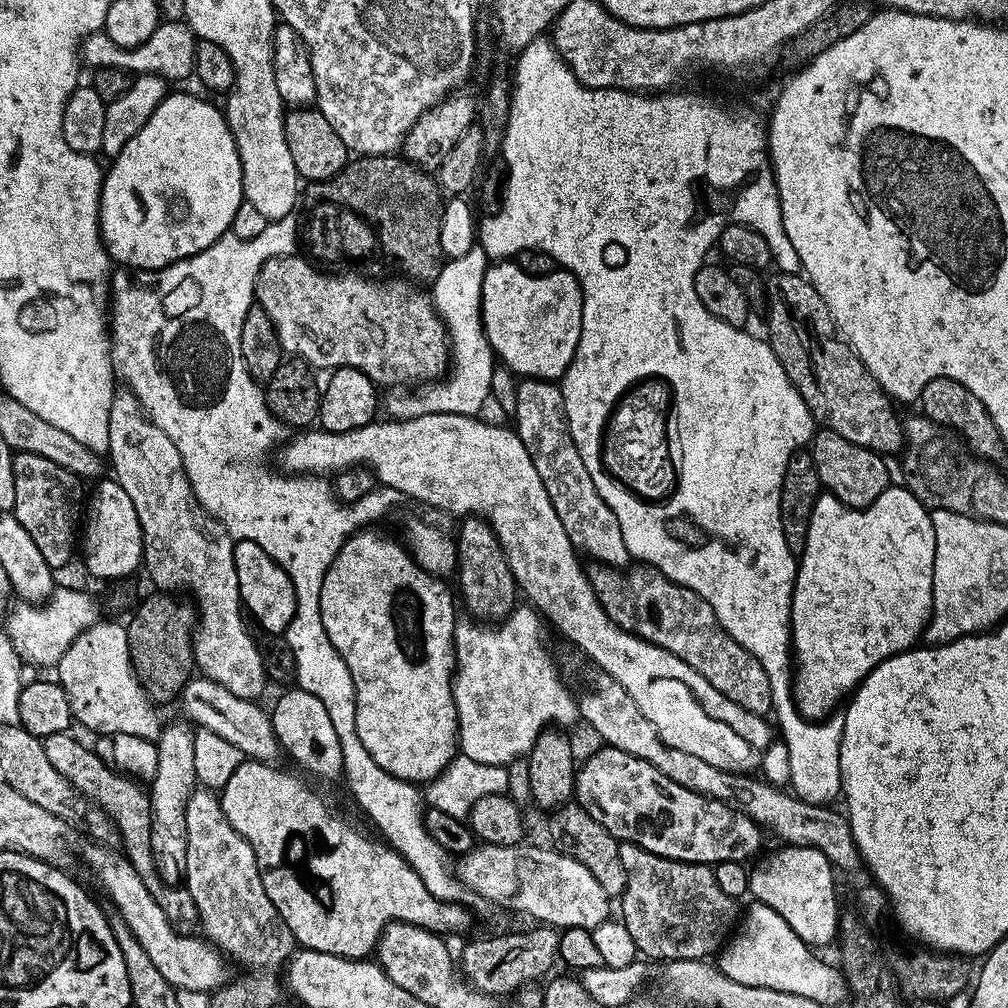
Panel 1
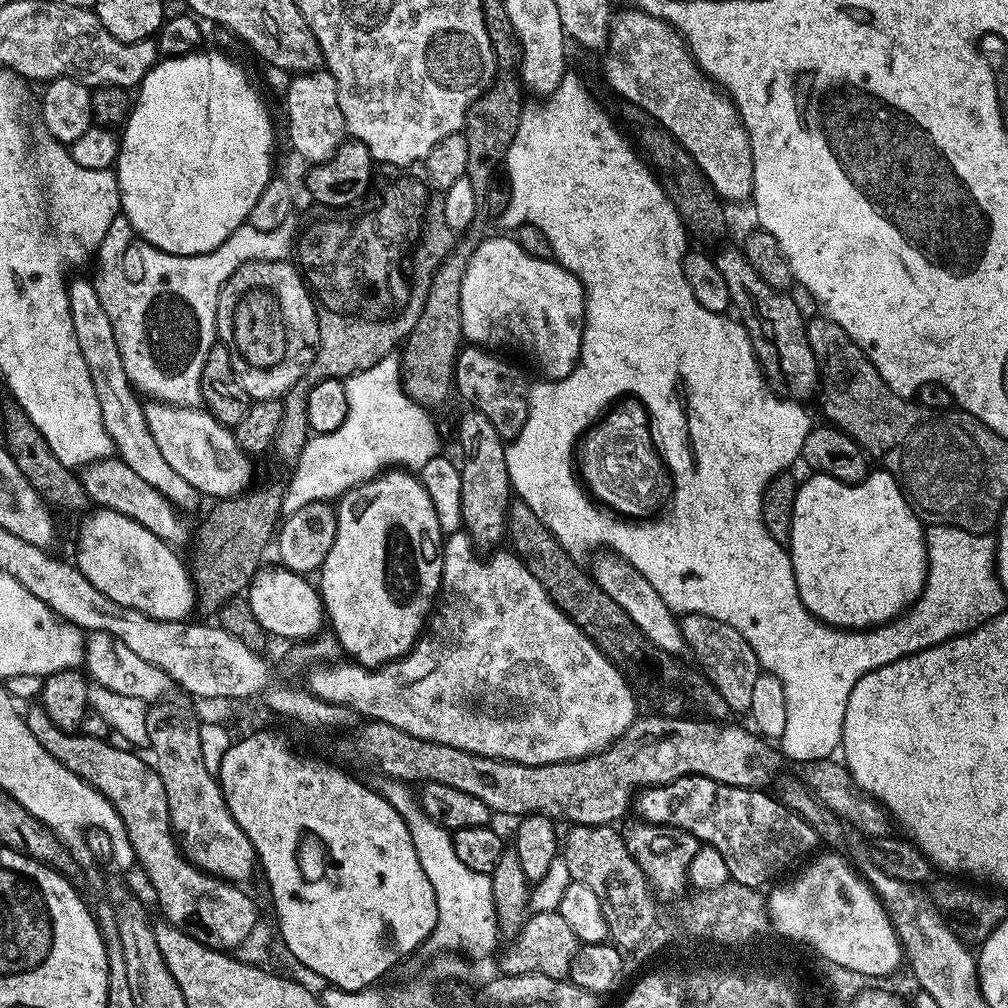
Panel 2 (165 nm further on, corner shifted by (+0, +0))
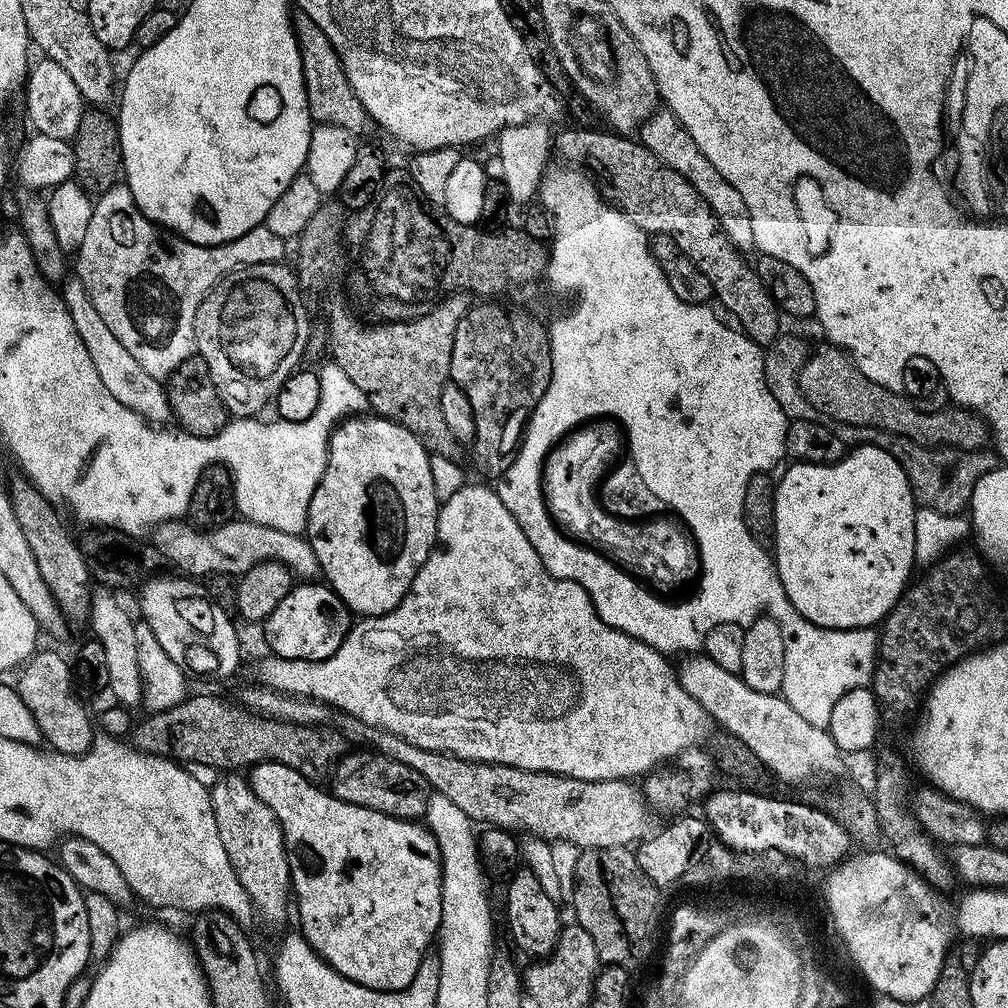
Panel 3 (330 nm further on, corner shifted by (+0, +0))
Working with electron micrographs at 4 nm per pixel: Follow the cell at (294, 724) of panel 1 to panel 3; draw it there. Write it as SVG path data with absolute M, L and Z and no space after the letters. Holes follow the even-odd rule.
M257 764L251 769L250 779L254 794L274 810L274 814L280 823L280 829L284 835L284 845L288 851L288 865L292 871L292 890L294 893L294 908L300 911L300 925L298 931L304 937L306 943L324 959L338 974L350 978L367 988L373 988L379 992L400 992L418 974L418 966L424 960L429 951L428 943L437 939L440 931L440 919L442 918L442 870L440 869L440 851L434 834L423 823L415 820L399 820L393 816L387 816L381 812L375 812L369 808L359 808L357 804L351 804L340 800L331 791L323 792L315 788L313 781L307 776L290 770L285 764Z

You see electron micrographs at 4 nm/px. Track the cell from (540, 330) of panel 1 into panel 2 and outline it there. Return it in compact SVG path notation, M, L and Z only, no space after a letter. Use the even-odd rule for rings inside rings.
M485 235L484 240L474 250L470 262L466 266L466 275L462 278L462 298L460 299L460 309L462 310L462 330L464 340L472 346L487 346L492 350L504 350L500 348L517 348L520 352L525 352L538 367L545 373L549 380L561 380L566 378L576 368L580 362L580 343L584 337L584 287L582 282L570 270L566 270L555 259L543 260L534 258L518 246L518 242L511 236Z

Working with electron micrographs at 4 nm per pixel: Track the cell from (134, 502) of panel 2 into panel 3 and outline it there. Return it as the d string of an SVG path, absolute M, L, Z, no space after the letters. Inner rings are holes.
M180 518L168 520L151 529L150 542L167 563L169 560L176 567L173 569L192 578L211 577L213 574L236 578L267 560L277 560L279 564L284 564L304 582L315 581L321 575L318 558L303 535L274 530L270 526L262 526L243 518L232 518L227 523L207 530L201 530Z

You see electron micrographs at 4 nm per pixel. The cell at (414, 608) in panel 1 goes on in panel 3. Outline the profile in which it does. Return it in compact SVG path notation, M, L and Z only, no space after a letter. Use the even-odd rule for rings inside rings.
M375 414L353 415L338 423L333 428L331 436L328 437L328 461L326 470L310 498L306 539L310 542L310 546L318 558L323 579L327 581L332 591L338 594L338 598L342 598L342 602L349 612L357 617L381 616L394 610L398 606L398 602L402 602L402 598L410 590L410 586L414 582L414 574L418 574L422 562L426 562L426 558L436 547L436 519L440 513L441 502L435 496L429 457L430 453L422 446L422 442L418 442L418 438L414 438L414 434L410 434L410 430L394 423L393 420L386 420L383 416Z

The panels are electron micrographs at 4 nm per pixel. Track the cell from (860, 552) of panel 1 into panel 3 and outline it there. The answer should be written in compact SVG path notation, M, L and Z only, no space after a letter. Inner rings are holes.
M862 444L853 447L837 464L801 464L793 463L792 468L784 472L781 480L775 481L776 497L774 498L774 559L778 578L798 614L811 624L820 628L870 628L879 625L890 609L900 601L900 595L910 583L912 568L916 564L916 547L914 546L914 522L916 521L917 502L912 496L912 487L902 470L902 466L885 448L874 444Z

